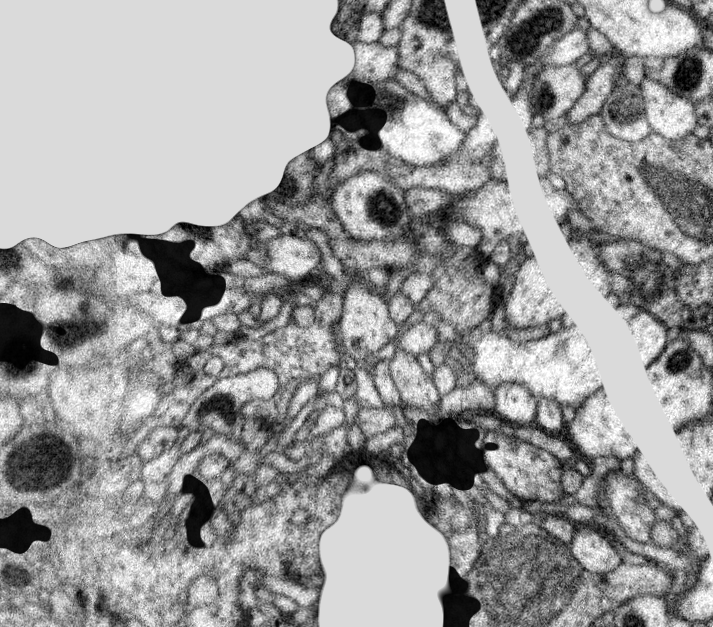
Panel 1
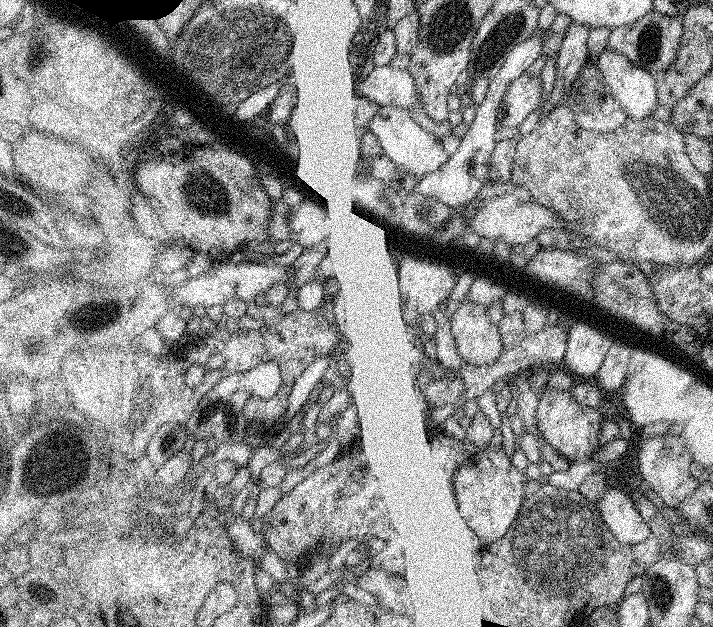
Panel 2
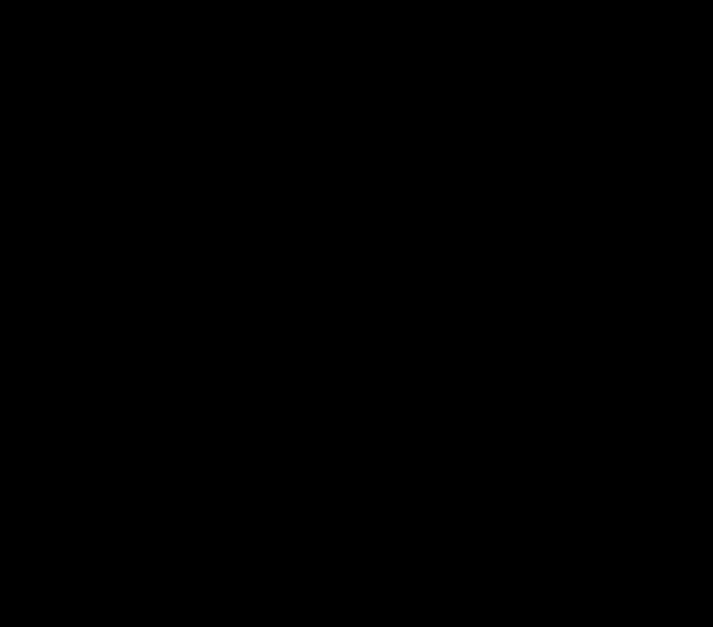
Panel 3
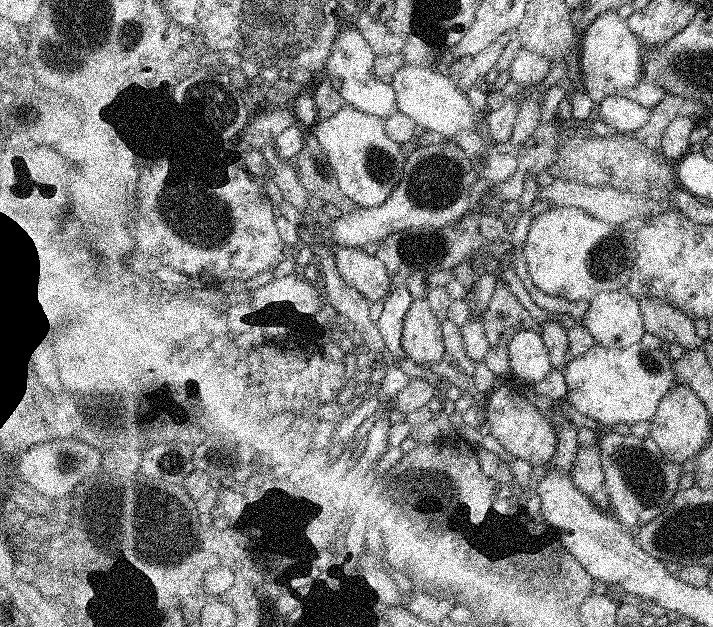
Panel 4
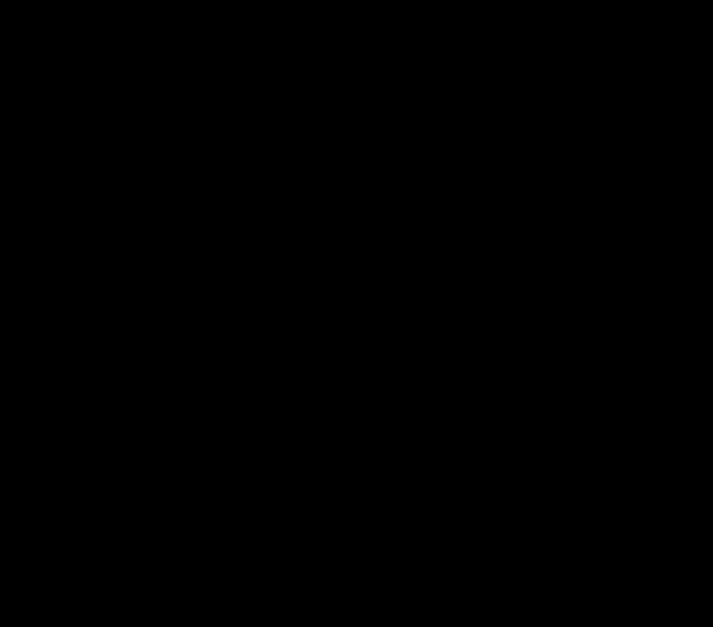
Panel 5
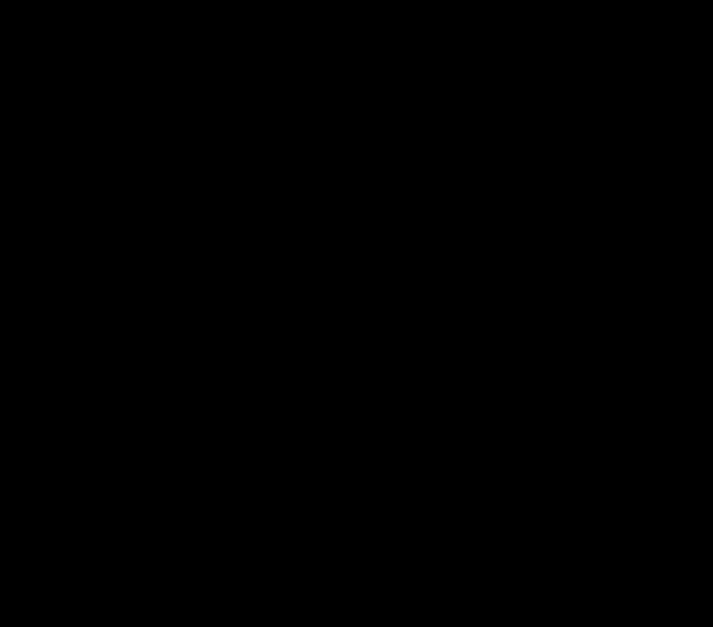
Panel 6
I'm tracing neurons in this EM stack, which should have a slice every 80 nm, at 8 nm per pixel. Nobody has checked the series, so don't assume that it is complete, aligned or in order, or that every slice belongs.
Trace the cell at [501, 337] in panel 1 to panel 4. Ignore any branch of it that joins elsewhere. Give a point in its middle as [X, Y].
[616, 320]

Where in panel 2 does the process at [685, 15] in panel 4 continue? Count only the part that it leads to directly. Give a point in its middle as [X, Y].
[653, 43]

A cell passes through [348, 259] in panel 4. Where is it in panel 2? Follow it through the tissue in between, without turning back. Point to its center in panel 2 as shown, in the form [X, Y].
[423, 278]

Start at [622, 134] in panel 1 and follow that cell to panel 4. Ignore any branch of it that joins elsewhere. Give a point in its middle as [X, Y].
[627, 117]

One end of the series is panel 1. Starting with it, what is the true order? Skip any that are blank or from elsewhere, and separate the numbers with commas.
1, 2, 4

